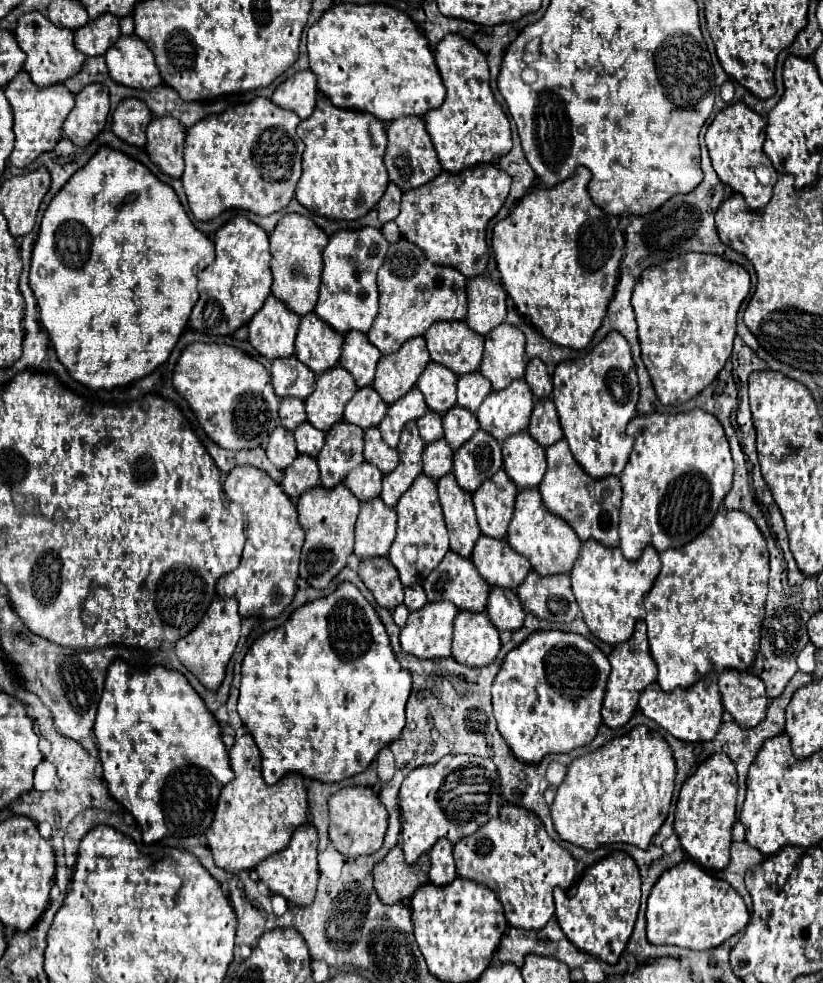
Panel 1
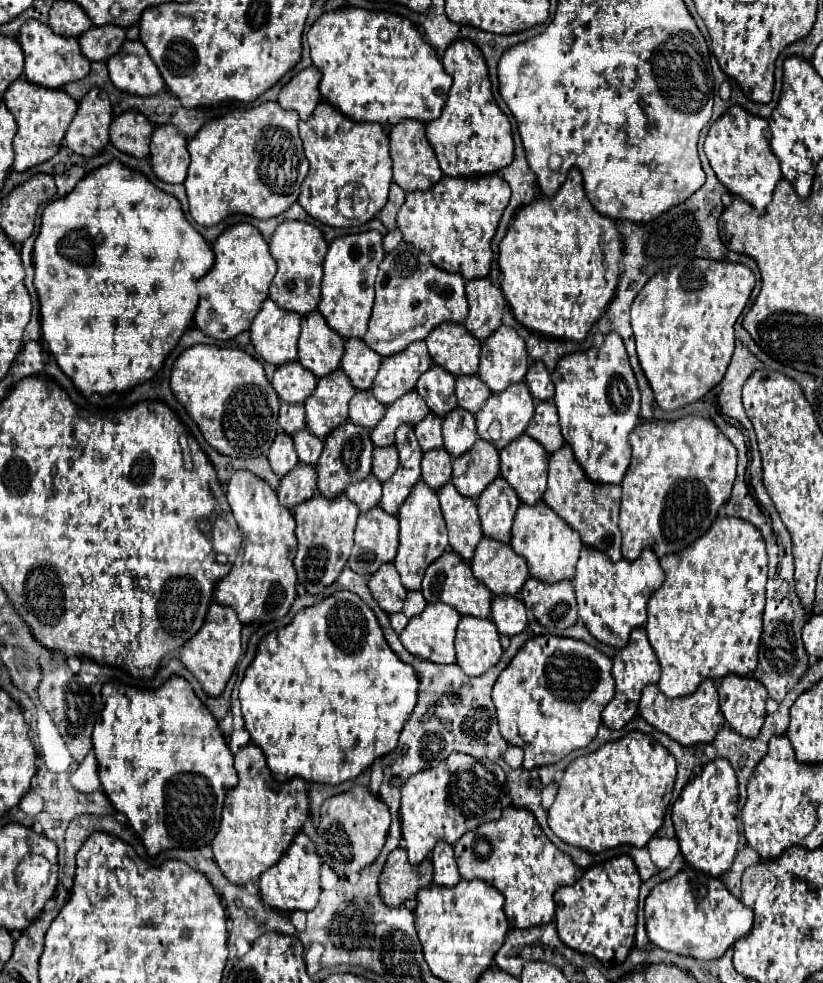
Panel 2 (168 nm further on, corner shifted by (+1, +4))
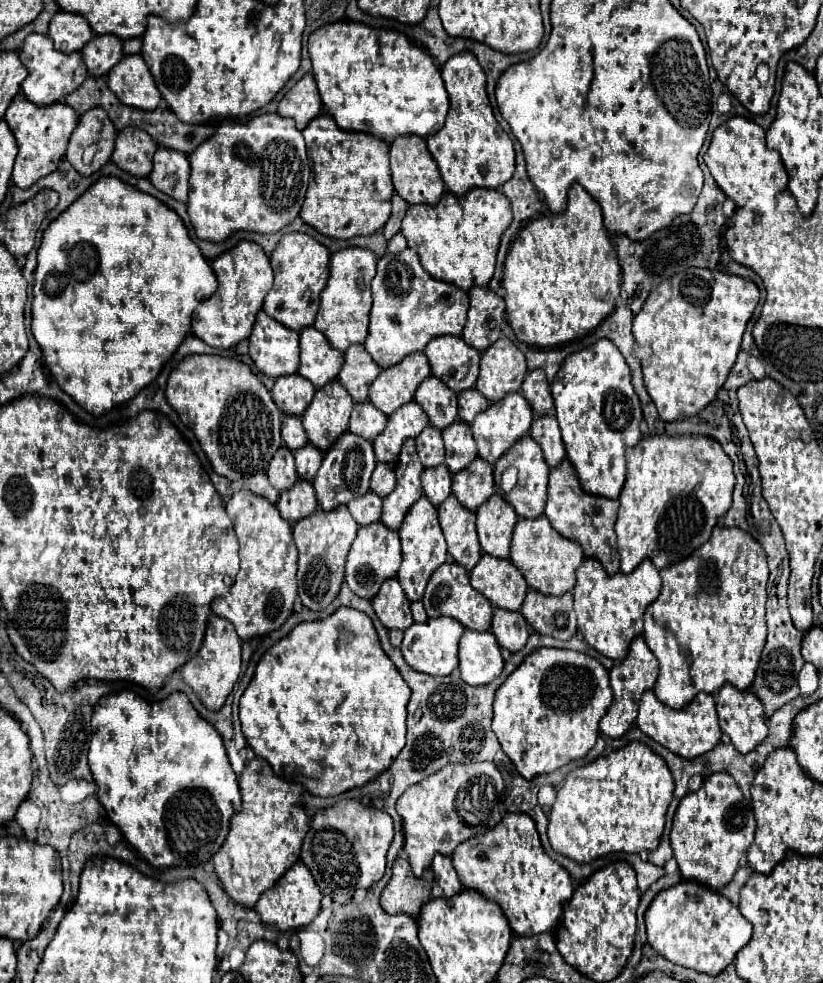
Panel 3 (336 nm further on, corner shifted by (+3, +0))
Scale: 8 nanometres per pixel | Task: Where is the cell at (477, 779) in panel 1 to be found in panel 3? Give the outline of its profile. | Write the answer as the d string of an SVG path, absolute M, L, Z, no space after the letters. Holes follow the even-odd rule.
M493 762L449 764L441 772L409 786L397 800L397 812L403 818L405 852L415 876L431 864L435 852L449 856L461 842L493 828L501 820L501 796L491 800L489 792L503 792L501 772Z

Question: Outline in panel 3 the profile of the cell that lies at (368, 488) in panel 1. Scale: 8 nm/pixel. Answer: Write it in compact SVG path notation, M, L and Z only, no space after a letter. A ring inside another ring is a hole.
M367 492L359 498L353 498L349 504L347 504L351 516L357 520L359 526L365 526L365 524L371 524L371 522L377 522L381 518L381 498L373 492Z

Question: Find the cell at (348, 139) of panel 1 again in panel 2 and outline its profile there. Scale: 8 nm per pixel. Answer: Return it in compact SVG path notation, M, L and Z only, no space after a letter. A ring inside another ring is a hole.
M319 102L315 112L309 116L309 120L299 124L299 134L305 146L305 156L311 164L311 170L301 186L301 196L299 196L299 204L305 208L305 212L311 218L335 228L359 226L373 220L387 202L391 176L393 176L391 156L389 156L389 138L383 126L371 124L371 122L353 122L331 104ZM349 182L357 182L365 186L371 200L367 206L367 212L355 220L341 216L339 210L335 208L339 190Z

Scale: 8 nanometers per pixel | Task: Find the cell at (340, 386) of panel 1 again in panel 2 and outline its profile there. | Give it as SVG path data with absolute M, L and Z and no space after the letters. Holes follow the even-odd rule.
M341 368L319 378L313 396L305 402L307 430L323 440L331 430L335 430L335 426L349 420L347 406L353 396L355 388Z

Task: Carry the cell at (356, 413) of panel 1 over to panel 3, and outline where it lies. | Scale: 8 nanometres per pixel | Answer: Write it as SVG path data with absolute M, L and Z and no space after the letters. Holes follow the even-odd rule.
M357 402L351 412L349 430L353 434L359 434L359 436L367 438L369 442L373 442L375 436L379 436L383 432L385 422L387 422L387 416L383 412L379 412L371 402Z

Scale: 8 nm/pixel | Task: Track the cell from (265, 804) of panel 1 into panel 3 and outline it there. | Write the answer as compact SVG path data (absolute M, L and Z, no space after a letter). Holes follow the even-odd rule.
M253 758L245 764L243 772L239 774L239 788L241 788L241 810L233 814L231 824L229 824L229 834L223 842L223 846L219 848L219 852L213 856L213 864L215 864L215 872L225 888L225 892L241 906L253 906L259 896L271 888L285 870L289 870L289 866L293 866L293 862L299 860L299 852L301 852L301 844L303 838L309 830L309 818L305 814L301 796L303 796L303 788L297 786L295 782L287 782L279 776L273 774L271 766L263 760L263 758Z

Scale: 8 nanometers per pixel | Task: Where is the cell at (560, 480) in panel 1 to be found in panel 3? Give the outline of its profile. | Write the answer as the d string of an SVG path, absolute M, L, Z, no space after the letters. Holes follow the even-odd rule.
M563 460L549 474L549 496L545 504L545 516L551 526L565 538L581 544L587 558L597 558L609 574L619 570L619 554L615 544L615 518L617 518L619 500L611 500L605 496L589 494L581 488L577 480L577 472L569 460Z

